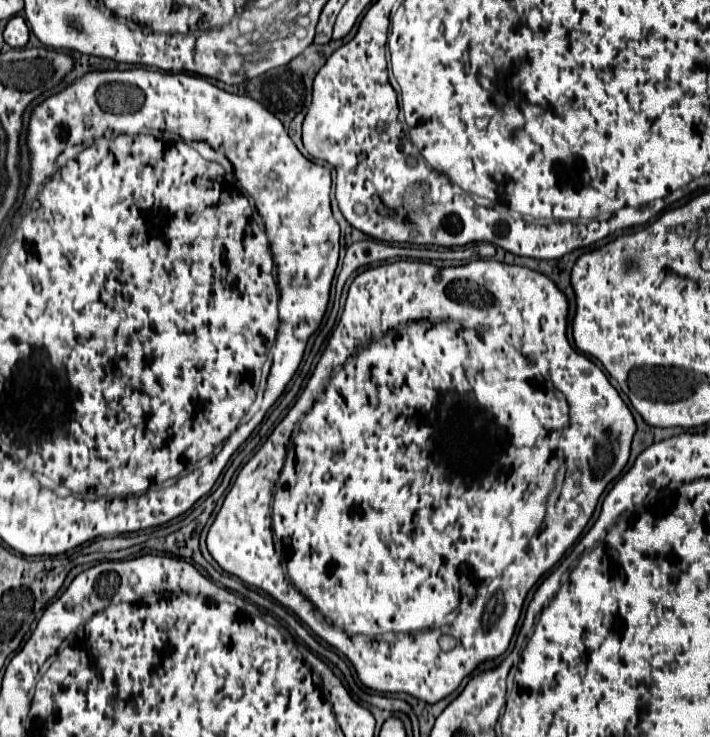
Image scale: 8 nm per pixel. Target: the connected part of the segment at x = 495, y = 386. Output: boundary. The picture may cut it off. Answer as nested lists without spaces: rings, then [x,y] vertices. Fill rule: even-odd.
[[[400,259],[400,261],[384,263],[384,265],[370,267],[370,269],[362,271],[362,273],[358,273],[354,277],[350,289],[348,289],[348,299],[346,299],[342,317],[340,317],[338,325],[334,327],[332,337],[330,337],[330,341],[328,341],[326,348],[322,352],[306,387],[288,411],[288,415],[276,425],[276,429],[266,439],[266,443],[240,469],[232,489],[228,491],[228,495],[226,495],[226,499],[224,499],[216,519],[214,519],[214,523],[210,525],[208,535],[206,535],[206,547],[208,547],[210,555],[222,567],[222,571],[226,571],[230,575],[236,575],[246,585],[262,589],[272,599],[282,603],[286,609],[292,609],[320,639],[324,639],[328,645],[332,645],[334,649],[344,653],[348,657],[348,661],[354,665],[358,679],[368,689],[374,689],[378,693],[408,693],[408,695],[412,695],[412,697],[416,697],[416,699],[420,699],[424,703],[438,703],[440,699],[448,697],[450,693],[454,693],[460,687],[462,679],[468,677],[480,663],[484,663],[488,659],[496,659],[508,649],[510,639],[512,639],[512,635],[516,631],[516,623],[518,623],[520,613],[522,613],[520,609],[524,605],[524,599],[526,599],[528,591],[534,587],[534,583],[548,569],[552,569],[560,561],[560,557],[566,553],[566,549],[580,537],[580,533],[584,531],[588,519],[592,517],[592,513],[594,513],[596,505],[598,505],[600,495],[622,473],[622,469],[626,467],[628,457],[630,457],[630,443],[632,443],[632,437],[634,437],[634,431],[636,431],[634,417],[632,417],[628,405],[618,395],[618,391],[608,383],[608,377],[602,373],[602,369],[596,367],[586,355],[576,353],[570,347],[570,343],[566,339],[566,325],[568,325],[568,299],[566,299],[566,295],[546,275],[542,275],[538,271],[532,271],[528,267],[506,265],[506,263],[500,263],[500,261],[494,261],[494,259],[474,259],[474,261],[468,261],[468,263],[458,265],[458,267],[442,267],[442,269],[438,269],[438,267],[434,267],[432,263],[426,263],[426,261]],[[236,515],[238,515],[238,547],[236,547],[236,533],[234,533],[234,541],[232,541],[232,517],[236,521]],[[440,635],[452,635],[456,639],[456,649],[452,649],[448,653],[442,651],[440,645],[438,645]]]

